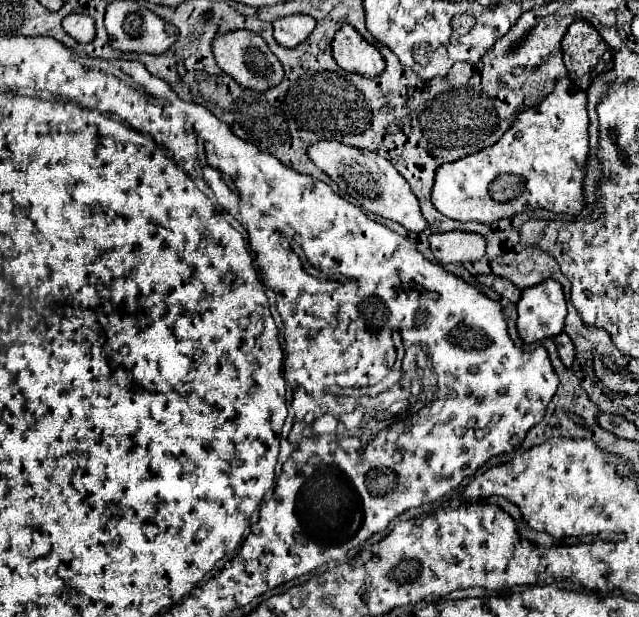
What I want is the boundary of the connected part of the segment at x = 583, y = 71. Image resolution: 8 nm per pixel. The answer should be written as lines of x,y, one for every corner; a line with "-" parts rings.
573,22
563,36
561,48
568,77
572,79
575,88
580,89
579,81
589,81
594,75
608,72
597,68
605,65
603,54
609,50
609,46
589,22

